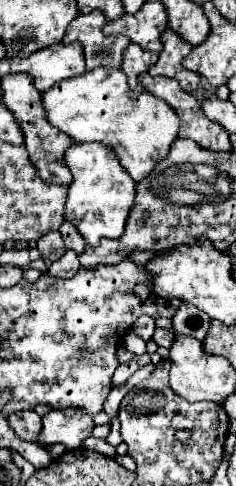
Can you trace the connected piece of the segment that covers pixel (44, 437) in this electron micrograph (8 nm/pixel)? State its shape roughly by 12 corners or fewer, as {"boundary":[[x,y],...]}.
{"boundary":[[51,409],[35,443],[81,447],[93,417],[83,411]]}

